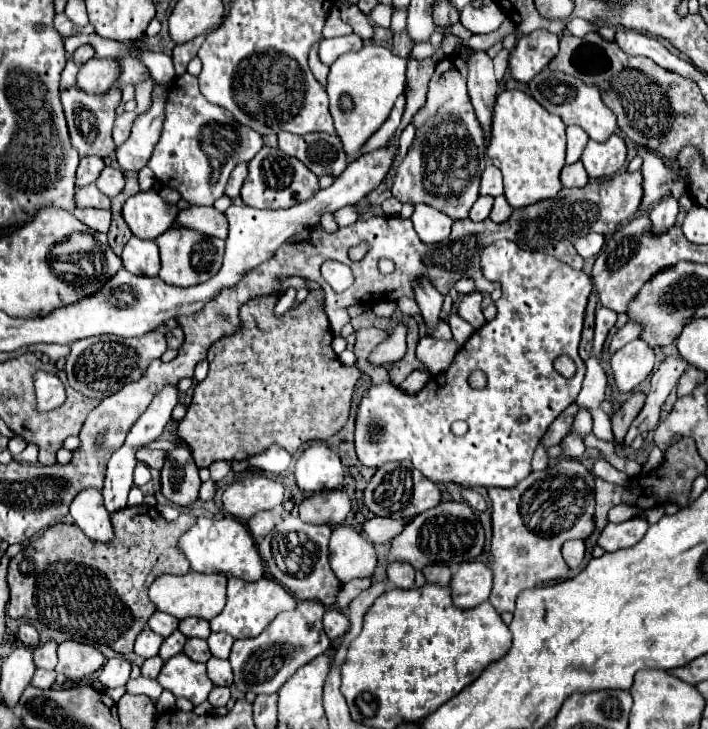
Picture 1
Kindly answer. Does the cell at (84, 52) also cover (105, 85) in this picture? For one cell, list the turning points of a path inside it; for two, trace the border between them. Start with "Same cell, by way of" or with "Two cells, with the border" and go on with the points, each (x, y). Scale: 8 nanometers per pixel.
Two cells, with the border (78, 67), (82, 67), (83, 65), (85, 65), (85, 63), (87, 63), (87, 61), (89, 61), (89, 59), (92, 59), (95, 56)

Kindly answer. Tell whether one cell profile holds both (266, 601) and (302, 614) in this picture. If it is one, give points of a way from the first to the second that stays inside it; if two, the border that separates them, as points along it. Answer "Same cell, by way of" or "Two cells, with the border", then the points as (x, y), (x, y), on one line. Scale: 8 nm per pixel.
Two cells, with the border (234, 640), (258, 637), (283, 611), (294, 609), (297, 606), (298, 600)

